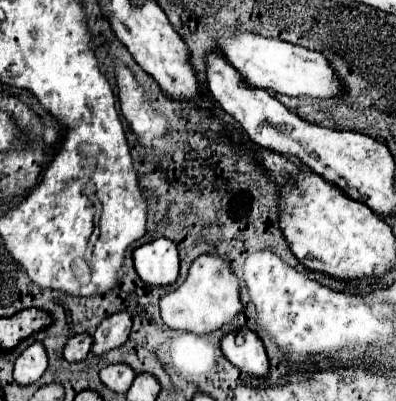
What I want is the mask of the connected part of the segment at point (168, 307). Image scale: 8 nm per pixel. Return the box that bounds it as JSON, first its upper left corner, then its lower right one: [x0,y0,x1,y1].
[161,256,241,334]

